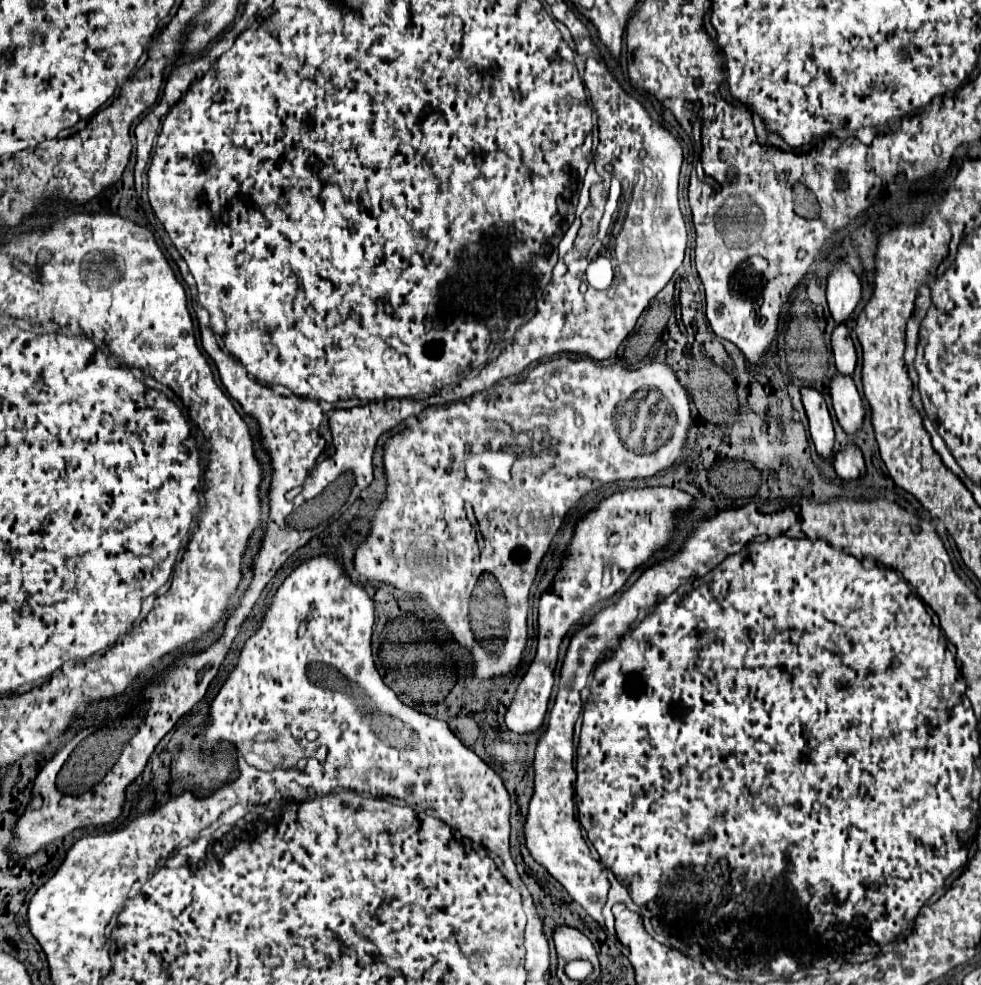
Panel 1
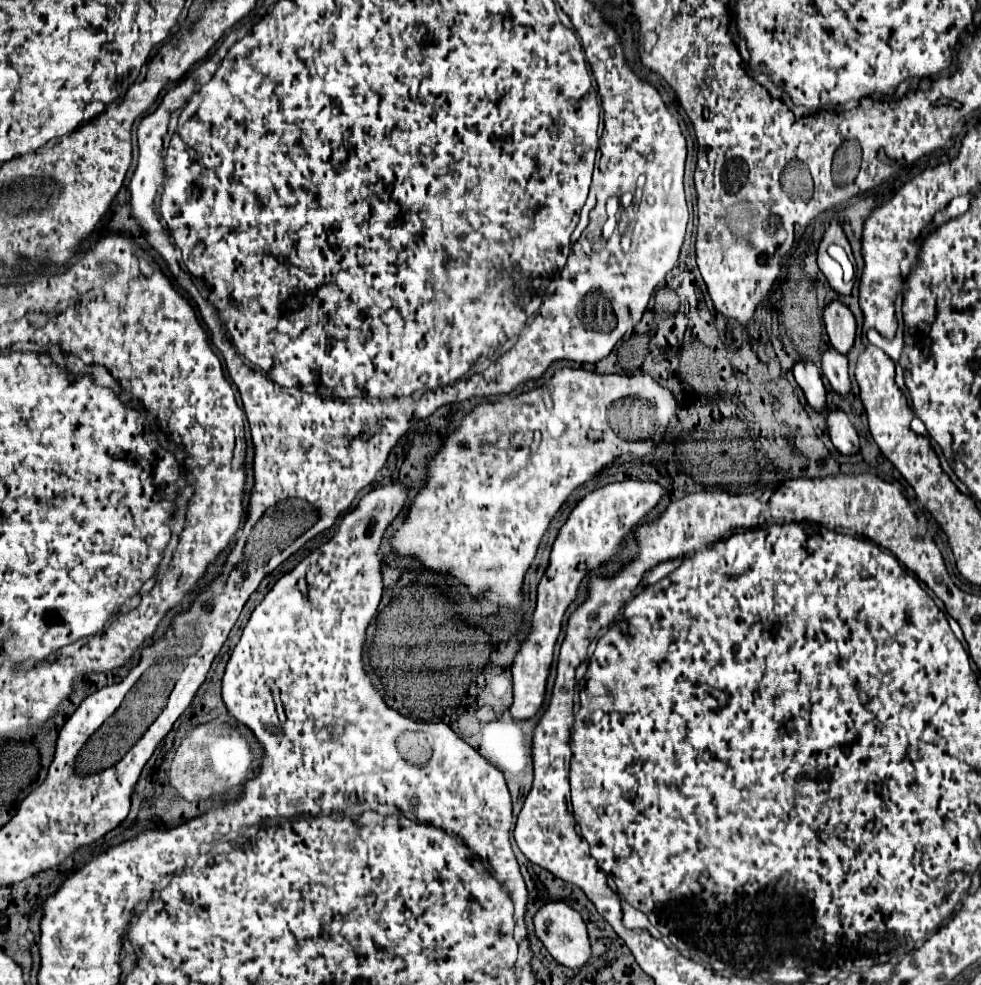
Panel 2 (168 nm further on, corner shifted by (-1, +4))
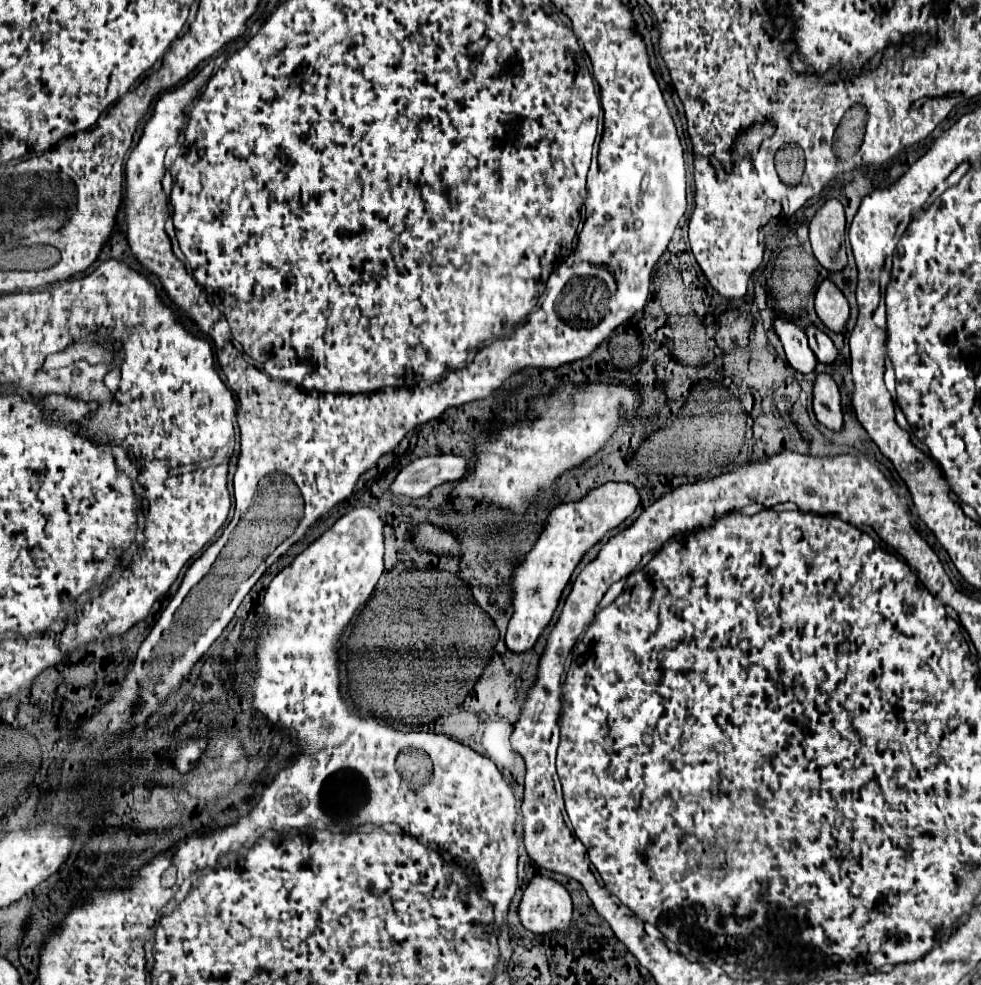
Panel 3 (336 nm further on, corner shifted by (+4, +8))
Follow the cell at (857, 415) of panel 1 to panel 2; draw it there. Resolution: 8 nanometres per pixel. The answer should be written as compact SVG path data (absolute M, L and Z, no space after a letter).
M834 348L826 350L822 354L822 358L820 358L820 370L826 374L826 378L830 380L832 388L838 394L848 396L848 392L850 392L850 376L848 376L848 358L844 354L840 354Z

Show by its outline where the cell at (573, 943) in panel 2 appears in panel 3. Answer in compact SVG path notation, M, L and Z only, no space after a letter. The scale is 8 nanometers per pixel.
M535 876L523 892L519 918L533 934L567 932L573 920L571 896L559 882Z

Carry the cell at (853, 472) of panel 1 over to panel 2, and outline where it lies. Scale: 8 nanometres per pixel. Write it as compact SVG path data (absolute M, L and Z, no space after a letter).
M824 408L826 412L826 424L828 424L828 434L832 444L842 452L842 454L854 454L858 452L858 434L852 422L848 420L846 412L842 408Z

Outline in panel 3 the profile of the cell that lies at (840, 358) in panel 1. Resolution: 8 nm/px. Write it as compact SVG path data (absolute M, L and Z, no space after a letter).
M823 280L819 284L815 292L815 312L831 332L843 332L849 320L849 302L831 280Z

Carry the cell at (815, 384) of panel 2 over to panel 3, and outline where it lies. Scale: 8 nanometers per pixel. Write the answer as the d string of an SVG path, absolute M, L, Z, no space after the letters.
M781 318L775 320L773 326L775 326L775 332L779 334L779 338L783 342L789 366L801 374L815 372L817 360L815 360L815 354L811 352L809 344L807 344L805 332L797 324L793 324L789 320L781 320Z

